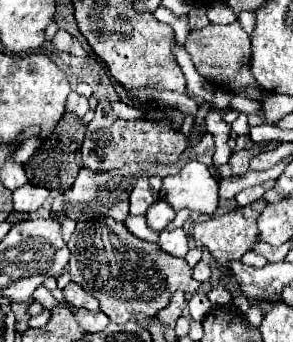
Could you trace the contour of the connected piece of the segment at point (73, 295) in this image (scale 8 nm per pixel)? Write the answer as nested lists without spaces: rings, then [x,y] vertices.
[[[69,282],[69,284],[63,288],[63,296],[65,296],[65,302],[67,302],[67,304],[83,306],[83,308],[87,308],[87,310],[99,310],[97,298],[91,296],[89,292],[85,292],[79,284]]]

